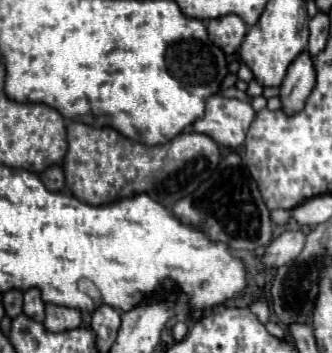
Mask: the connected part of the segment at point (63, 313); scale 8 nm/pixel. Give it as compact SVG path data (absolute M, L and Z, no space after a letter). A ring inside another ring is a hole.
M61 305L45 307L45 327L49 331L69 331L81 325L81 311Z

